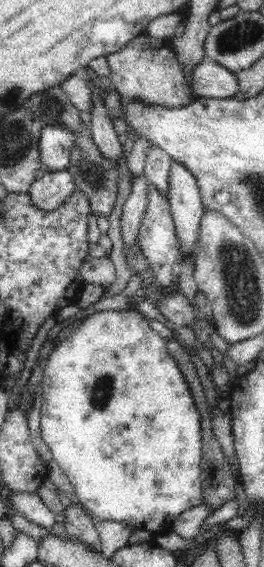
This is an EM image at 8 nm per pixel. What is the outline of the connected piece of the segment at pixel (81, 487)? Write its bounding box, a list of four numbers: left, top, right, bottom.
[41,310,203,535]

